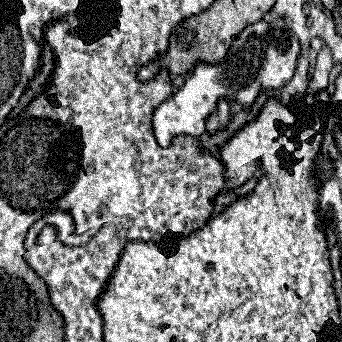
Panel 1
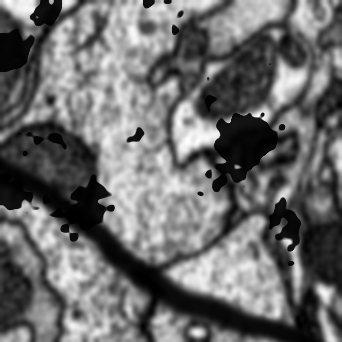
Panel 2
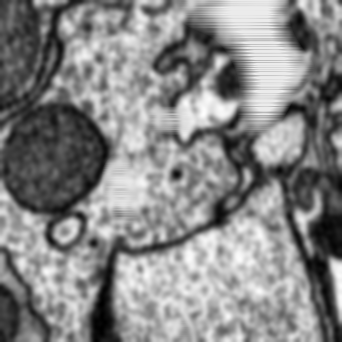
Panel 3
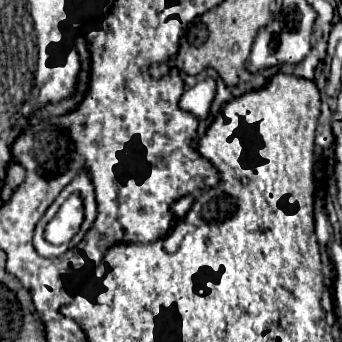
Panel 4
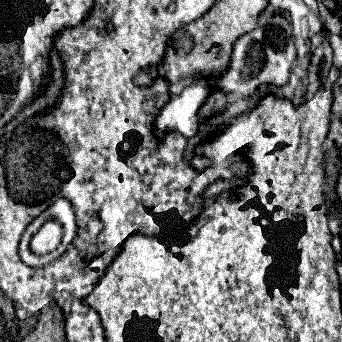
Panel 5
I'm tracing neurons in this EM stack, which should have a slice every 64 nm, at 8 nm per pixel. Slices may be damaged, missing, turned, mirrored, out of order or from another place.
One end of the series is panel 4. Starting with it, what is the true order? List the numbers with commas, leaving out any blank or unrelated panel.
4, 5, 1, 3, 2

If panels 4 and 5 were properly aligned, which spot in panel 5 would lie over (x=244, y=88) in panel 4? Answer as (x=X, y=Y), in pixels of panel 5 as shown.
(x=227, y=99)

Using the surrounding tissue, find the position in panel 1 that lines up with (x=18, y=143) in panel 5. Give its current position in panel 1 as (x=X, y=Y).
(x=19, y=139)

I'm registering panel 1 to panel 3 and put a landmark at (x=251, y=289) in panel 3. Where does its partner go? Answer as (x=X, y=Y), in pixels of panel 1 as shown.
(x=267, y=282)

